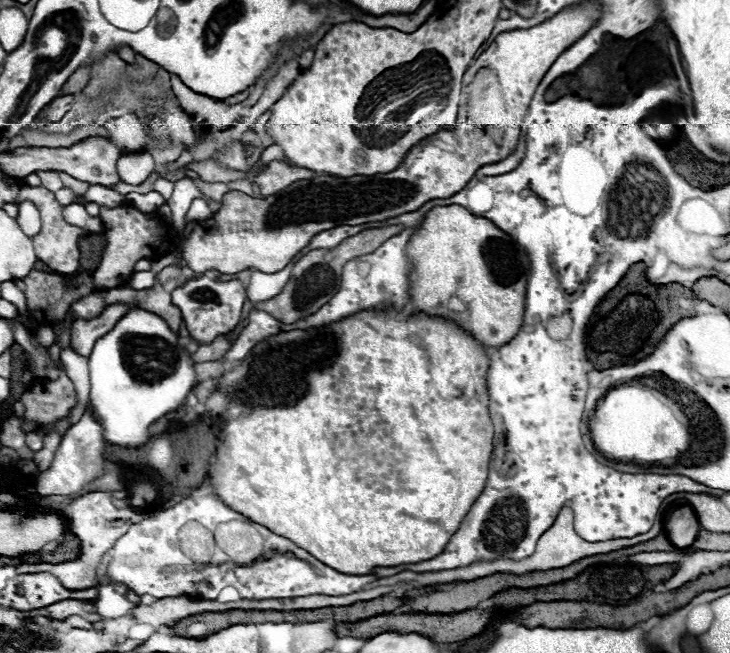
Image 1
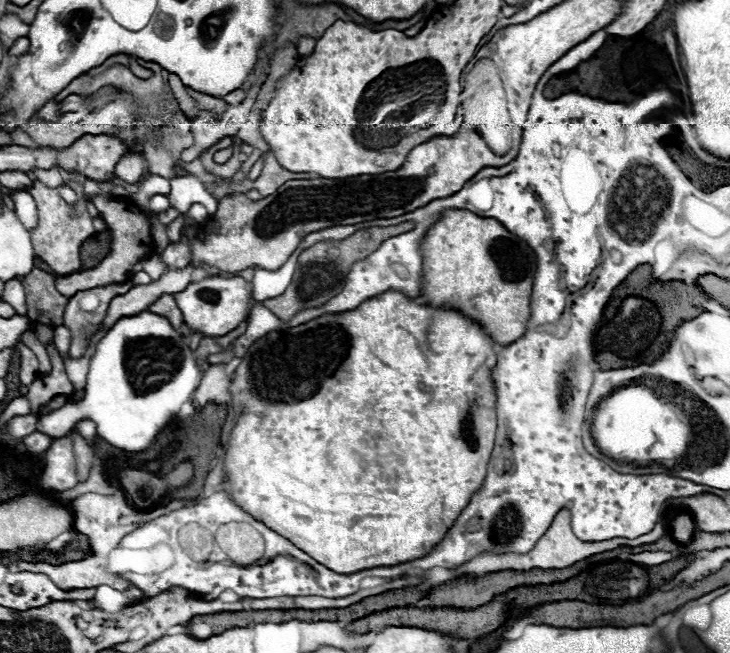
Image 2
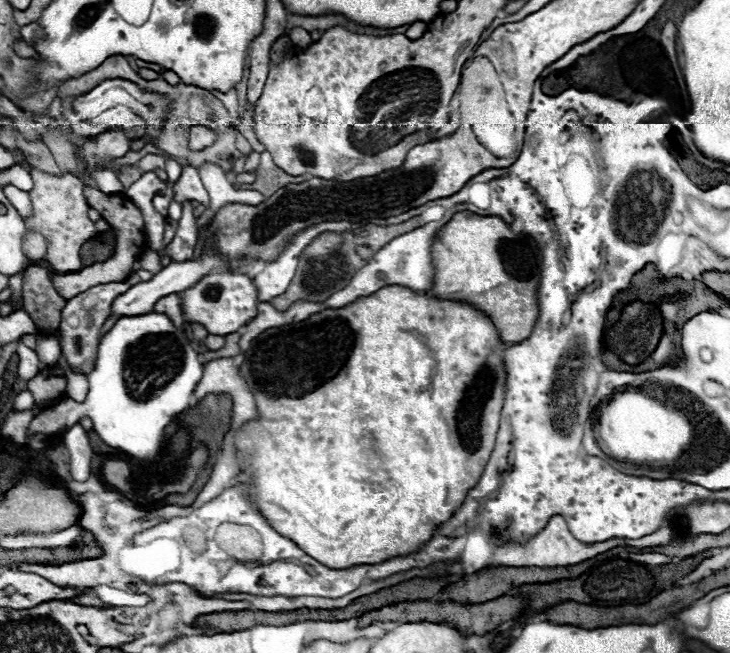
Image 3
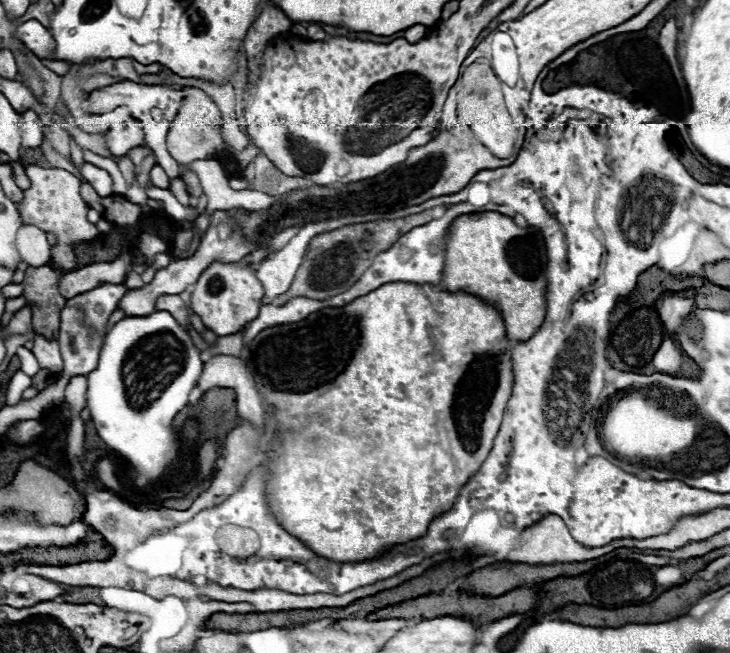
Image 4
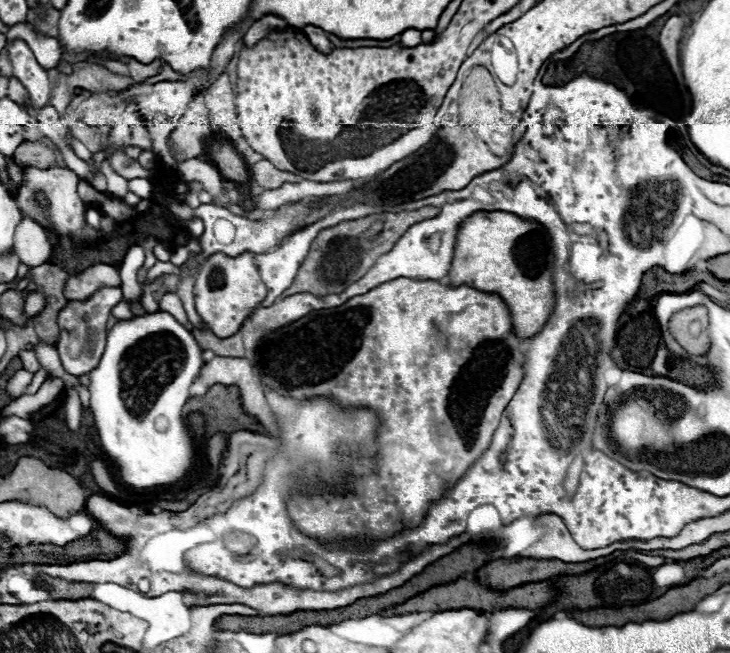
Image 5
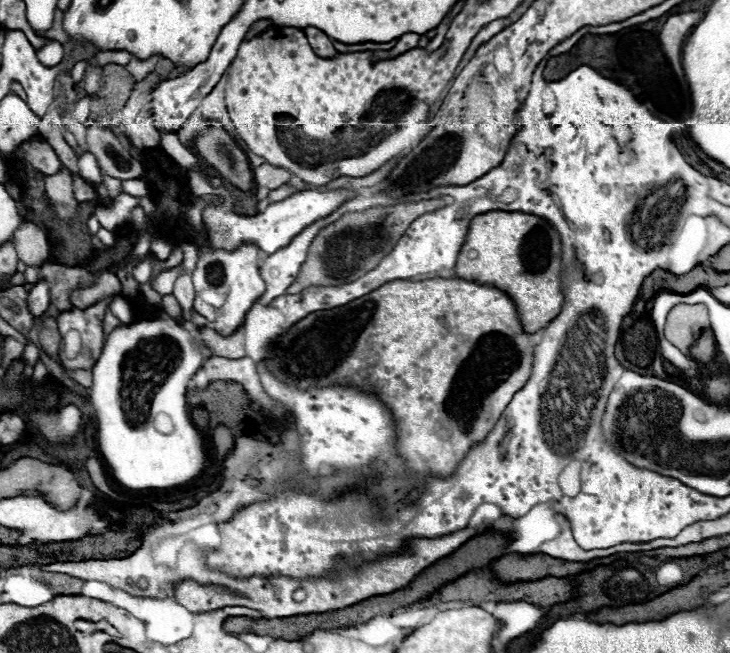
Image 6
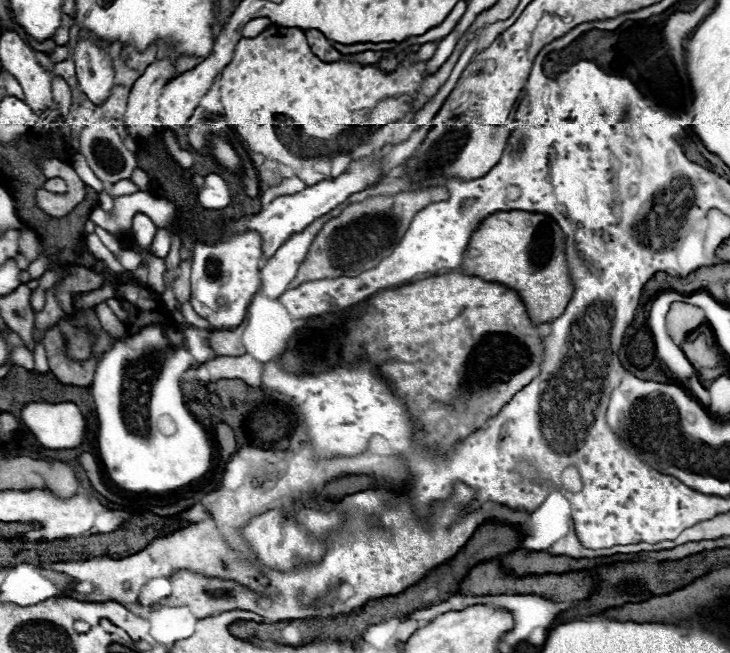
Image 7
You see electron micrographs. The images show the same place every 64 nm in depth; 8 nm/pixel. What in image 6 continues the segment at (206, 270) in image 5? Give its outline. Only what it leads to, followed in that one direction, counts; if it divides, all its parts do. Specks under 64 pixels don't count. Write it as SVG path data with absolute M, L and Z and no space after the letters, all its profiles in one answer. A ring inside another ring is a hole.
M244 242L234 250L200 250L198 262L192 272L196 298L194 310L204 316L216 332L222 336L230 336L246 318L246 312L252 304L264 294L264 280L258 272L258 256L260 250L252 242Z

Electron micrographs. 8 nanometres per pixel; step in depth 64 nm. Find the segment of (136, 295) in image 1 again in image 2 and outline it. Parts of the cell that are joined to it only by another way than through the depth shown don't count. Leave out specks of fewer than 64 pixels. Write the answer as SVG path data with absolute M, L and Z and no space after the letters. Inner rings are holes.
M172 294L160 296L148 310L154 312L154 314L160 314L160 316L166 316L174 328L180 328L182 322L184 322L184 320L182 320L182 312L178 310L178 306L176 306Z

